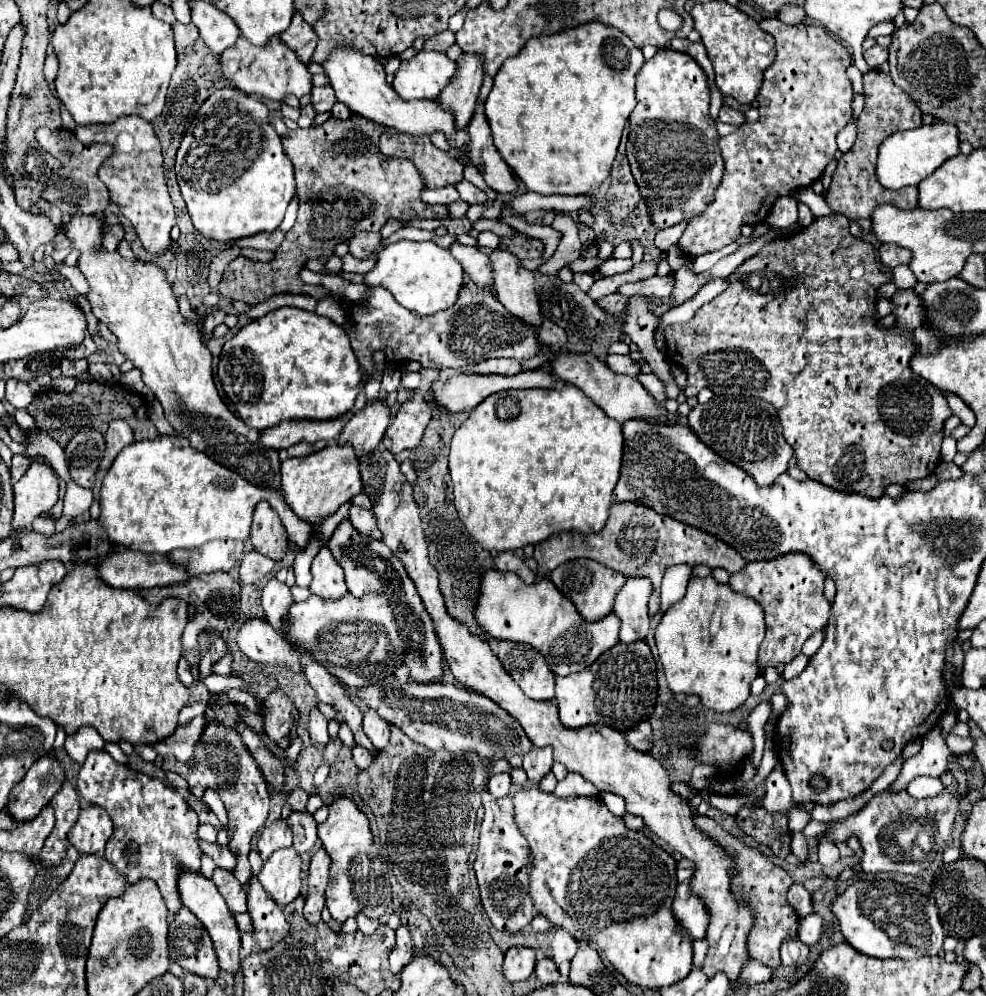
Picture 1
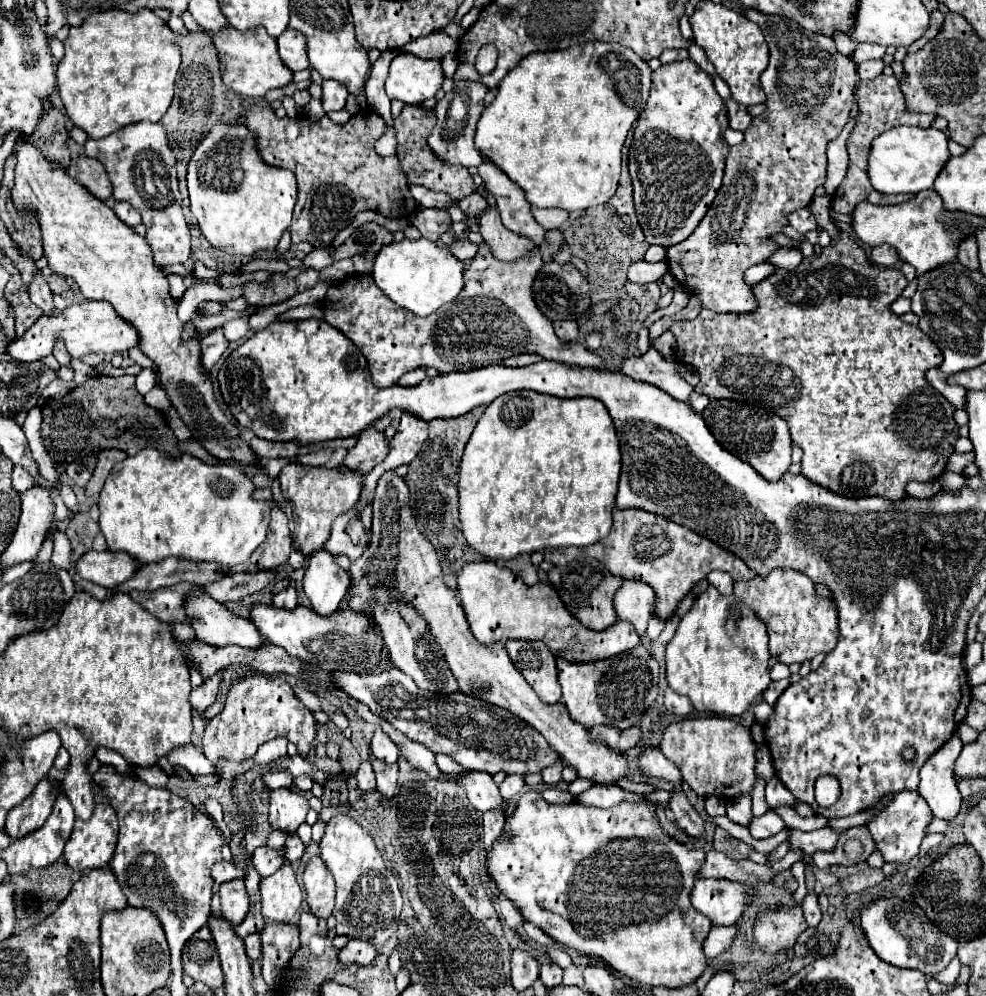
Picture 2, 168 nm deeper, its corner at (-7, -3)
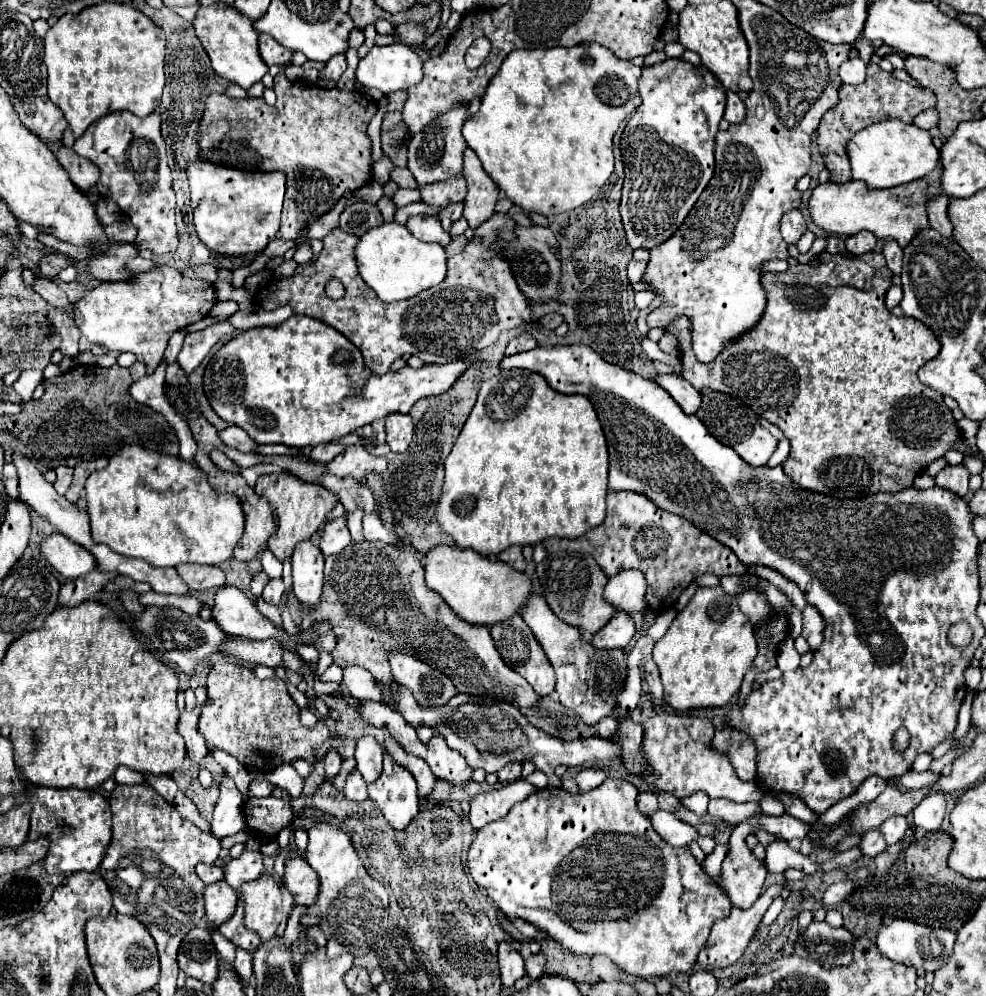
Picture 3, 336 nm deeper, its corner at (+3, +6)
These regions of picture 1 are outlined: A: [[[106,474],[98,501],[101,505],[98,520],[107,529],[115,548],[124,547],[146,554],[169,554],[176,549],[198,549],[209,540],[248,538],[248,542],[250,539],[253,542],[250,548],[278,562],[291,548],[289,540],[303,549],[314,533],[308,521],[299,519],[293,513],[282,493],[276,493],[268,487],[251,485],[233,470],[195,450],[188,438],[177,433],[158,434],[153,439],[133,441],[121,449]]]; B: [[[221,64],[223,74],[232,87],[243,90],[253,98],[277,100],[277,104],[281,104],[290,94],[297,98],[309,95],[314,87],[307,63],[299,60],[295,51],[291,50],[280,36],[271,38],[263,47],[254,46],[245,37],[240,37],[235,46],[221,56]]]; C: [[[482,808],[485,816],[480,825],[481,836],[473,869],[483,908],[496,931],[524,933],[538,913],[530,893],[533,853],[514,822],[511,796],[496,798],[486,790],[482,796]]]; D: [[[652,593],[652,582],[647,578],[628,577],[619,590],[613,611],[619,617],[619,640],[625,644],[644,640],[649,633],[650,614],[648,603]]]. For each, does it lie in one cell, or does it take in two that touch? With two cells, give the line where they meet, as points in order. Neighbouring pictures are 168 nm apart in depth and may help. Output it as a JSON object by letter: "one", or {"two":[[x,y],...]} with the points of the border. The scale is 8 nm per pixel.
{"A":{"two":[[248,537],[254,507],[263,500],[276,512],[290,539]]},"B":"one","C":"one","D":"one"}

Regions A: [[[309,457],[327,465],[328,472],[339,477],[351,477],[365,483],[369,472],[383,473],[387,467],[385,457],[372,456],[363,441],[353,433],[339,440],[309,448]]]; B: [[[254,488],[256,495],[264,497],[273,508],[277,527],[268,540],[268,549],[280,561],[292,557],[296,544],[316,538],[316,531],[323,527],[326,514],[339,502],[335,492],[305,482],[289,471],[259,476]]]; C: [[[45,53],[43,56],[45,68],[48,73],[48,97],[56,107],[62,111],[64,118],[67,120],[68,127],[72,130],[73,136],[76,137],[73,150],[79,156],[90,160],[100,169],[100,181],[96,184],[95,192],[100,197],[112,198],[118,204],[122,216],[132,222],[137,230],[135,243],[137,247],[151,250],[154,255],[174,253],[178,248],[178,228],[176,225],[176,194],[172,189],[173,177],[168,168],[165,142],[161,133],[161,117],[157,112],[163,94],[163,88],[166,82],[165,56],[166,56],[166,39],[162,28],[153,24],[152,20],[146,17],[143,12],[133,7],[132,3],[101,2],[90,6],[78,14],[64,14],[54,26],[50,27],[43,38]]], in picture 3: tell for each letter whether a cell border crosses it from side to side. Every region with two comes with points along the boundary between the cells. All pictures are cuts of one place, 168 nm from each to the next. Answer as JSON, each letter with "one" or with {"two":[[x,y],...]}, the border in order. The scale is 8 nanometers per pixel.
{"A":{"two":[[363,444],[348,445],[326,464]]},"B":"one","C":{"two":[[156,111],[144,116],[127,110],[112,111],[94,121],[76,138]]}}

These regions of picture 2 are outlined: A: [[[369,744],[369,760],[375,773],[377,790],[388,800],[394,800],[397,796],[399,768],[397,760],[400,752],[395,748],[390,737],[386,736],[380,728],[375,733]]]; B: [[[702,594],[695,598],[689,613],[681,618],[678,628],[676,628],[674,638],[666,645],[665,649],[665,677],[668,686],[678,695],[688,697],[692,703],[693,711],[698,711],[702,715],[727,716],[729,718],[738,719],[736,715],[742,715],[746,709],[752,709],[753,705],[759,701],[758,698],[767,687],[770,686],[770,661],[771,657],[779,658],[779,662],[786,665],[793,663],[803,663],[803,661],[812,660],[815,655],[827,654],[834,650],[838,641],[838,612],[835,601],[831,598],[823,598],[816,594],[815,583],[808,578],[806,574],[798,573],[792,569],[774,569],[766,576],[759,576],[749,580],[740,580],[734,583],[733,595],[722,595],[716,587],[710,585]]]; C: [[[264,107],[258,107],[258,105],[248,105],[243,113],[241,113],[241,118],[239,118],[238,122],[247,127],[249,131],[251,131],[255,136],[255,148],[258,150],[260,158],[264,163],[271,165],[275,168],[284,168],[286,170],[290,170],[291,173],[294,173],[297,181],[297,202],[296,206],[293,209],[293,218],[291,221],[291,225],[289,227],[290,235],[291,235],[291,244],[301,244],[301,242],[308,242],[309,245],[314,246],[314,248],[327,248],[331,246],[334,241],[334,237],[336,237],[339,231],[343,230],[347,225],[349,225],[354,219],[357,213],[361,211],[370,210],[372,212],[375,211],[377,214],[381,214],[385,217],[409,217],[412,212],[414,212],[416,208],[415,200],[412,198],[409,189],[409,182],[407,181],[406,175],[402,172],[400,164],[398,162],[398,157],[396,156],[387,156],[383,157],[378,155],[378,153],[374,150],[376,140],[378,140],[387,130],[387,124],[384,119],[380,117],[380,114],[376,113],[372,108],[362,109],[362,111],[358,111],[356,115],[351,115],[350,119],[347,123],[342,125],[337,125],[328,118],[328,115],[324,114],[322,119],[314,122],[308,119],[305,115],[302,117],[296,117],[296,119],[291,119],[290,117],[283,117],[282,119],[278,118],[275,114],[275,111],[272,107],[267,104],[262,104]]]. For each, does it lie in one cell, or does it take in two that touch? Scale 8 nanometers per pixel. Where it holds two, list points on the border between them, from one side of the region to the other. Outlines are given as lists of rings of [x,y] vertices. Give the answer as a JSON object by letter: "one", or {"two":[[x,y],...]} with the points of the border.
{"A":{"two":[[370,753],[383,763],[396,764]]},"B":{"two":[[733,593],[762,622],[766,631],[767,645],[771,656]]},"C":"one"}

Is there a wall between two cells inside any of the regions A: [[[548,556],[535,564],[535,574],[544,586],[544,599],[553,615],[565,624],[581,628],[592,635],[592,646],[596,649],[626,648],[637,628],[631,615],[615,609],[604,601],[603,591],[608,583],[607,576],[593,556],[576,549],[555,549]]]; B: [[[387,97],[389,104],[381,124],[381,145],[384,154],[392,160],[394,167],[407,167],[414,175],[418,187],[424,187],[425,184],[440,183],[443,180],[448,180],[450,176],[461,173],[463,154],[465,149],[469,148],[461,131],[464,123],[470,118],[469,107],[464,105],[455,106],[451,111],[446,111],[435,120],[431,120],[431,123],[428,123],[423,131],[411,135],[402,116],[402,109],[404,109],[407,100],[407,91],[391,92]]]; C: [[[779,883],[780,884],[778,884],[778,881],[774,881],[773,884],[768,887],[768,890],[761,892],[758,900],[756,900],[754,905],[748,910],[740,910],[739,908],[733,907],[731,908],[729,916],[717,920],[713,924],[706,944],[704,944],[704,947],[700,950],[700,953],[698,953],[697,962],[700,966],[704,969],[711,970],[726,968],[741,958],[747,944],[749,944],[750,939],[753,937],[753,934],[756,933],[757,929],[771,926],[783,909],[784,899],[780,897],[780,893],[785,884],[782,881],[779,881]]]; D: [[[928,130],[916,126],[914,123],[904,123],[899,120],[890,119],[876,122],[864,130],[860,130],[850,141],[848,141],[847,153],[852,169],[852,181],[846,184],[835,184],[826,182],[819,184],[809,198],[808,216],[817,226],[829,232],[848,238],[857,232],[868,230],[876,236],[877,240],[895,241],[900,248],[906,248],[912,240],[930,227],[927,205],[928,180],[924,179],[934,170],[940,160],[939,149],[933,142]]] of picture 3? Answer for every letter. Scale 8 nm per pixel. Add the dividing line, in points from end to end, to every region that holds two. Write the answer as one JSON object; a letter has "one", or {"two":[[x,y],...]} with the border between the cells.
{"A":{"two":[[615,611],[611,618],[592,635]]},"B":{"two":[[411,135],[407,143],[407,166]]},"C":{"two":[[779,896],[771,902],[763,913],[757,924],[759,927]]},"D":{"two":[[853,179],[862,180],[871,188],[898,186],[918,178],[923,179]]}}

